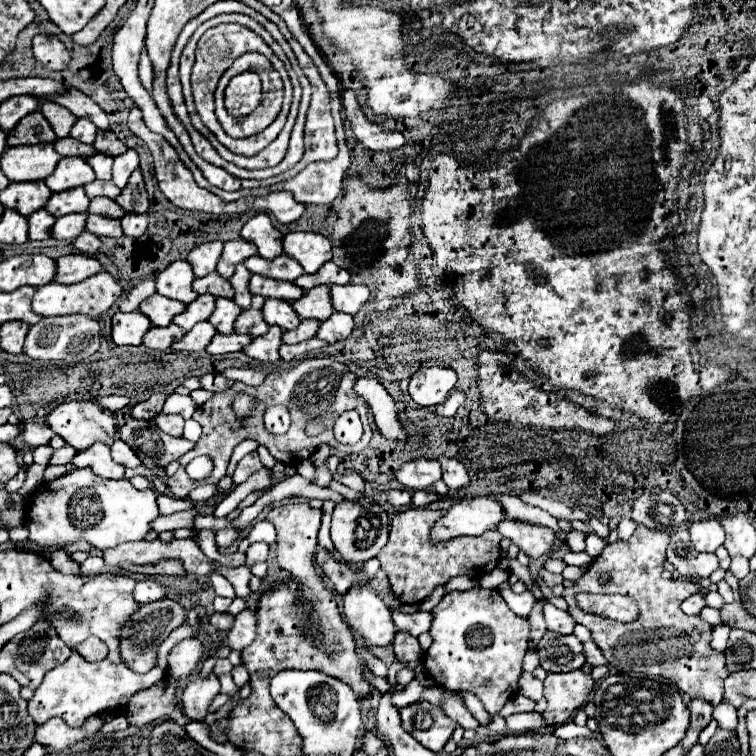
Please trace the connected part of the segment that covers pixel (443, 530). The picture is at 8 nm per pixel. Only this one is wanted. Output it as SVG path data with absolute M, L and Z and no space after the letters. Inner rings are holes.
M489 496L465 498L453 504L431 528L431 542L447 542L457 536L481 536L503 520L503 508Z

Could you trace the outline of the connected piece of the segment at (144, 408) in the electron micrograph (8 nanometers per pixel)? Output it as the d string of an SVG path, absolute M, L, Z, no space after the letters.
M155 392L151 394L151 398L147 402L135 404L131 416L137 420L153 420L161 410L163 410L163 402L165 402L165 394L163 392Z

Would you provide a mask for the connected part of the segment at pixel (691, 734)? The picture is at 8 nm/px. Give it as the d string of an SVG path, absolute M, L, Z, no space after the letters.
M693 698L693 700L687 702L687 708L691 710L691 726L687 730L683 746L689 750L697 742L697 736L703 730L703 726L709 724L711 714L713 714L713 706L707 704L703 698Z

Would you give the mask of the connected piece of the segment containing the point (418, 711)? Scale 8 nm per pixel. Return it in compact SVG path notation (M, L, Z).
M429 702L409 704L399 710L401 726L425 748L439 752L451 738L457 728L455 720L451 720L443 710L435 708Z

